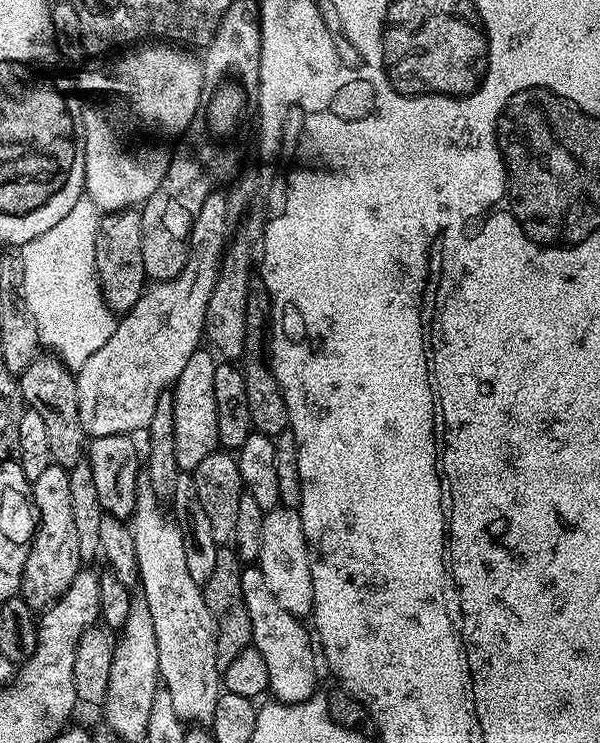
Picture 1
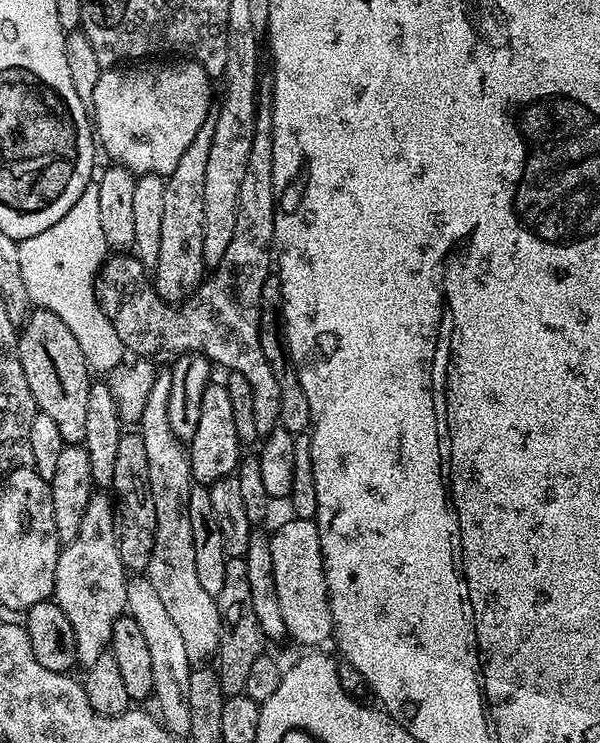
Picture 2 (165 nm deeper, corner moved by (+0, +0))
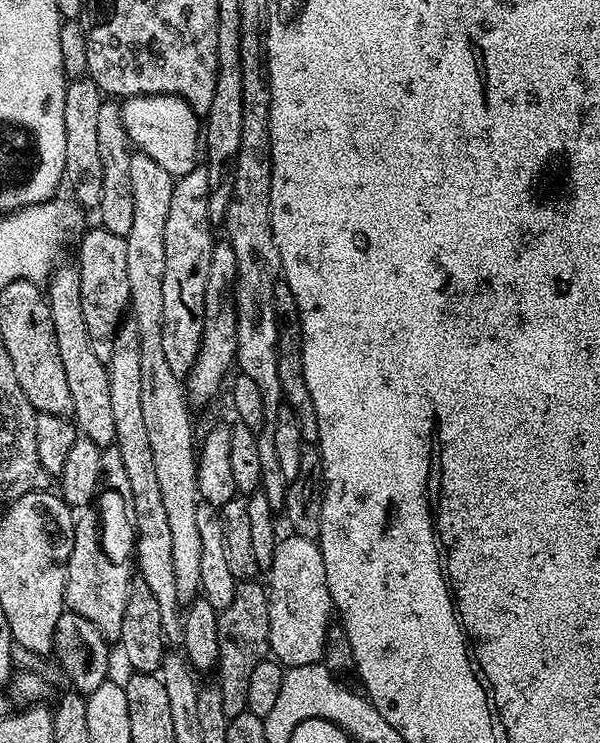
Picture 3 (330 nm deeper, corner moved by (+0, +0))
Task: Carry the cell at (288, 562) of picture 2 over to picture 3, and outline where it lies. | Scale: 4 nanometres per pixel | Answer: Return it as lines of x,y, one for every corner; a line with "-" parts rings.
288,534
285,540
283,537
276,545
266,576
271,655
288,668
321,663
324,643
328,641
328,619
333,619
334,609
319,543
295,534

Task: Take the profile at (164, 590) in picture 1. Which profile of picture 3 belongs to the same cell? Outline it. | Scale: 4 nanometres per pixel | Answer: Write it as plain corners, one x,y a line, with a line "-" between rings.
137,151
135,154
132,155
130,158
130,178
132,179
132,189
134,190
134,226
130,226
130,234
126,237
127,242
128,242
128,249
126,250
126,255
127,255
127,277
129,278
129,300
128,303
130,305
130,316
132,314
132,319
131,323
135,326
135,328
138,330
138,341
139,345
141,346
141,406
142,406
142,415
143,415
143,421
146,424
146,429
147,429
147,435
148,438
150,438
150,449
151,453
154,454
154,471
156,474
158,474
158,487
161,490
161,496
162,496
162,503
163,503
163,509
166,510
166,515
167,515
167,524
170,526
170,533
171,533
171,553
173,555
173,566
174,566
174,581
175,581
175,589
177,590
177,598
179,600
179,603
184,606
188,606
190,603
192,603
193,600
195,600
197,597
201,595
201,590
200,590
200,583
202,582
202,538
198,538
198,525
197,525
197,515
198,512
196,510
196,507
199,506
199,504
202,502
200,499
200,491
198,490
198,482
196,481
196,459
197,459
197,454
198,450
197,447
194,445
194,440
192,444
192,416
193,413
190,411
190,405
186,399
186,393
184,391
184,385
182,383
181,377
176,376
174,374
174,370
170,370
170,365
167,364
166,362
166,350
162,350
162,274
166,270
166,242
164,241
164,235
166,234
166,214
170,214
170,194
172,193
172,185
174,183
174,177
170,175
169,172
164,170
162,166
158,164
154,160
154,158
147,156
146,153
142,151

